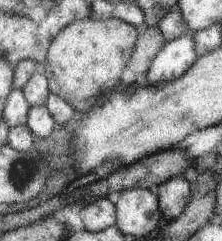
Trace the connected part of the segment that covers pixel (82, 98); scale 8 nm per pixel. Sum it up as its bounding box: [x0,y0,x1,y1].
[39,18,138,127]

